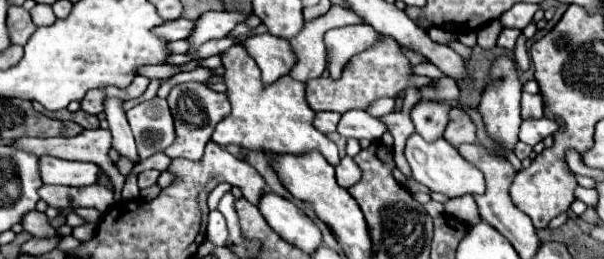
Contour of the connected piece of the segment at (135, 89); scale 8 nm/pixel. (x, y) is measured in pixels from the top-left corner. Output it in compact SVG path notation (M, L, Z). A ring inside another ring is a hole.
M137 75L137 77L131 81L131 85L125 87L125 89L119 89L119 87L105 87L103 91L105 91L105 95L109 95L109 97L119 97L119 99L127 101L127 99L139 97L139 95L147 89L147 85L149 85L149 79L143 77L143 75Z

